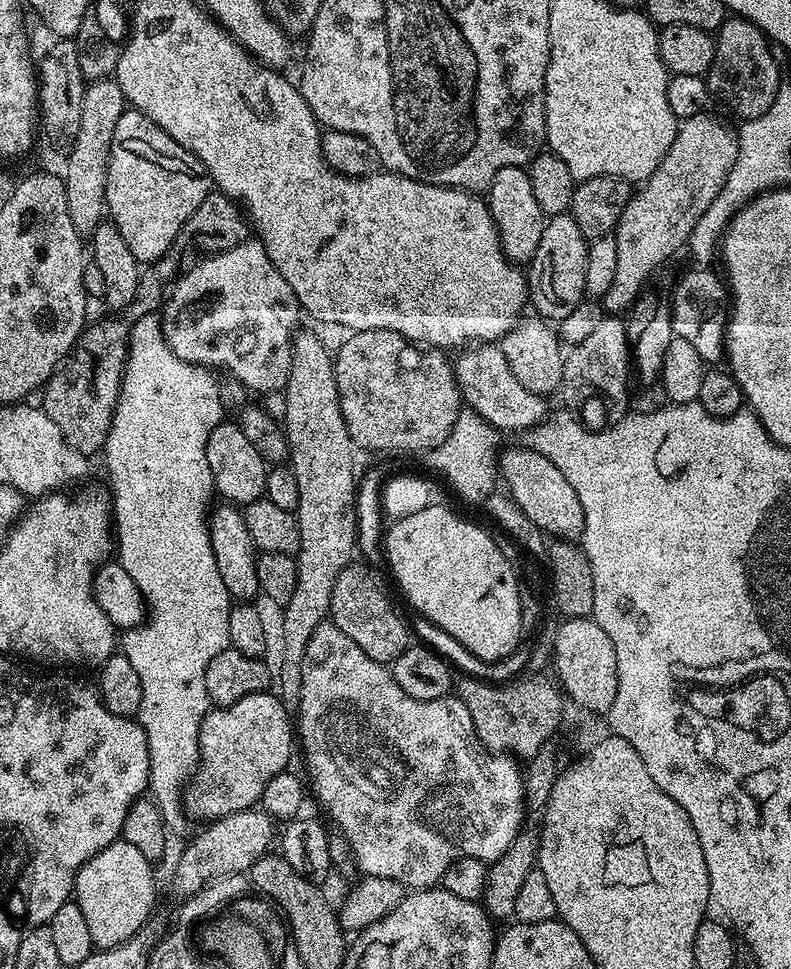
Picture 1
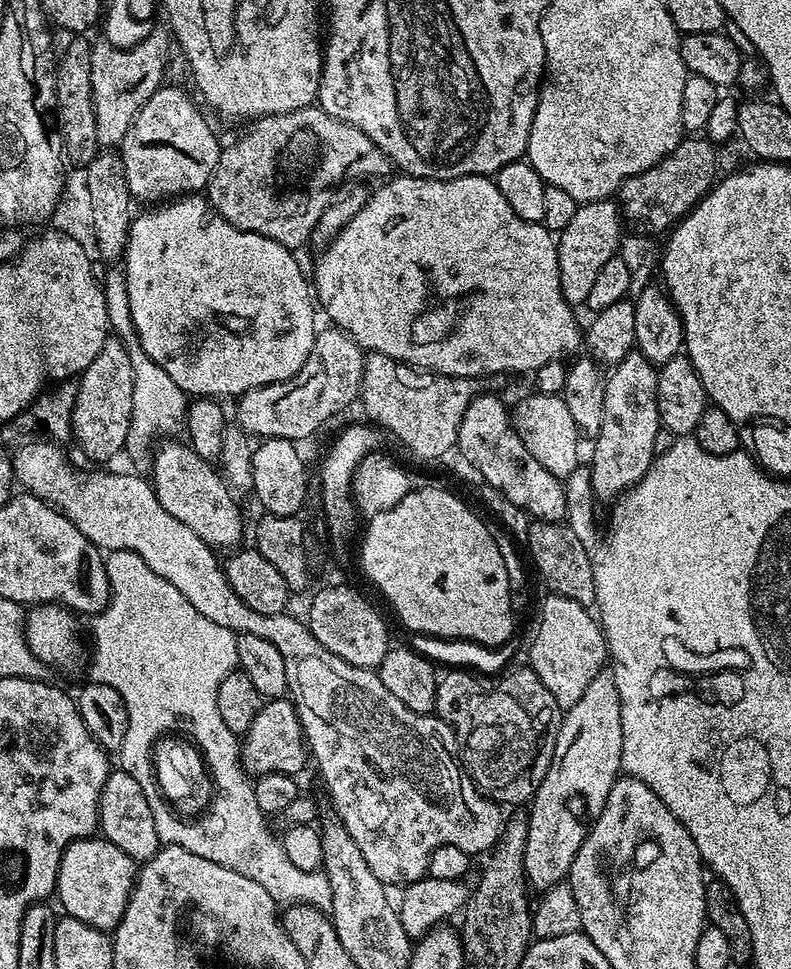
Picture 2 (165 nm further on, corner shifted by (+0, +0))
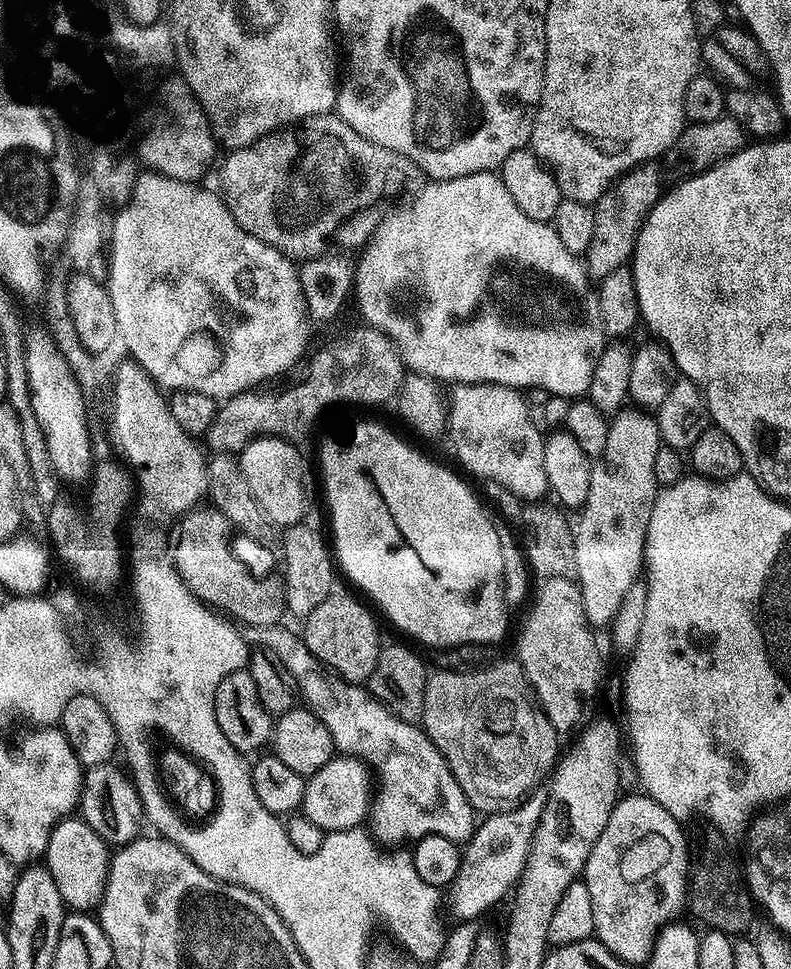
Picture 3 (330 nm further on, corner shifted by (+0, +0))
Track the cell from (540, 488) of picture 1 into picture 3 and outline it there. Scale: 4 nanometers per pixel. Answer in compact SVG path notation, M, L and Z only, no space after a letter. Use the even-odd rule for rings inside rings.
M458 384L451 391L452 397L446 400L446 436L452 439L452 448L461 466L484 480L493 480L493 485L505 488L521 502L543 501L550 492L544 457L546 440L532 421L533 413L525 397L517 389L501 384Z

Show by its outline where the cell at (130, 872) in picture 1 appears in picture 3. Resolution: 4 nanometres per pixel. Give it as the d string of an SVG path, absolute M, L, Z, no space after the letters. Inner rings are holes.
M65 818L53 828L42 860L69 909L85 914L99 909L108 881L110 848L83 818Z

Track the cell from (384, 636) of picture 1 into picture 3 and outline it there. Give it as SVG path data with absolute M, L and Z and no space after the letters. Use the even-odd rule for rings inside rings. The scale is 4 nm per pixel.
M334 590L329 596L322 598L322 603L314 606L311 614L303 617L302 639L310 654L314 654L314 658L318 658L325 668L340 679L347 680L349 684L363 685L374 674L382 639L380 640L380 632L376 629L375 618L368 613L369 605L363 599L360 600L355 600L350 593L340 590Z

